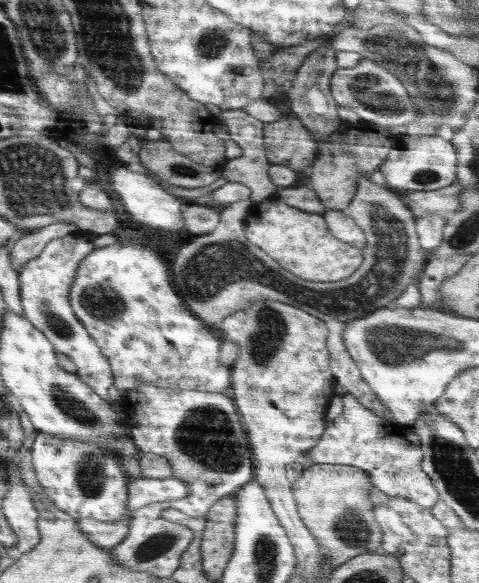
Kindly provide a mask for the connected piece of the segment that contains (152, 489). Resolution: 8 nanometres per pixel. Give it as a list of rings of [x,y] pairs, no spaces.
[[[142,478],[127,484],[128,513],[134,515],[138,509],[153,503],[173,502],[184,498],[190,488],[184,481],[176,478]]]

